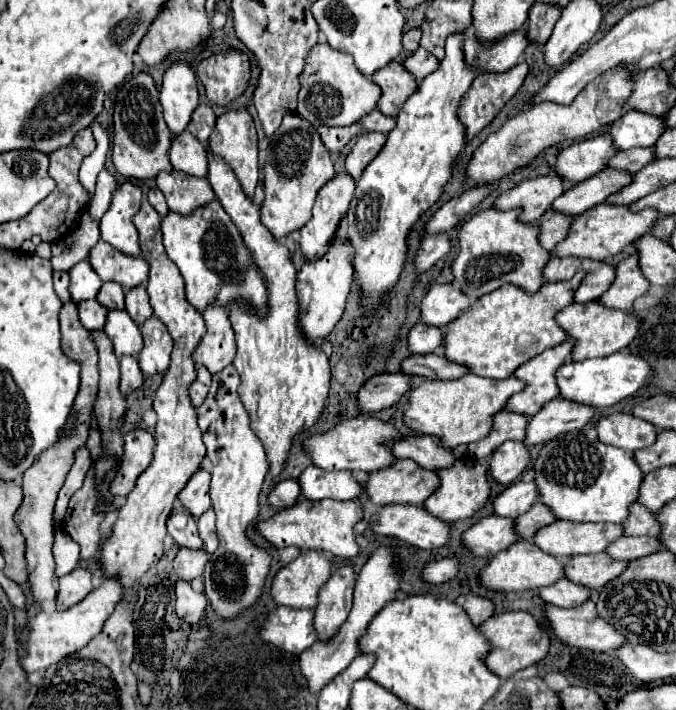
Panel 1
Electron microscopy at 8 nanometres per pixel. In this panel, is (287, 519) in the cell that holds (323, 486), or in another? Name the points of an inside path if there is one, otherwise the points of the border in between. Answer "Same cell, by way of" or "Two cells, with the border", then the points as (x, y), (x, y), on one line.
Two cells, with the border (302, 496), (306, 497), (308, 500), (315, 501), (325, 499), (354, 501)

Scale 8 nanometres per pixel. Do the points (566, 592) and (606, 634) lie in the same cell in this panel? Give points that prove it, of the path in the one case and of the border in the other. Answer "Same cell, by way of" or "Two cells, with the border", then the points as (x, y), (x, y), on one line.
Two cells, with the border (547, 605), (559, 606), (560, 608), (573, 608), (576, 606), (581, 606), (582, 604), (584, 604), (584, 602), (587, 602), (588, 600), (594, 599)

